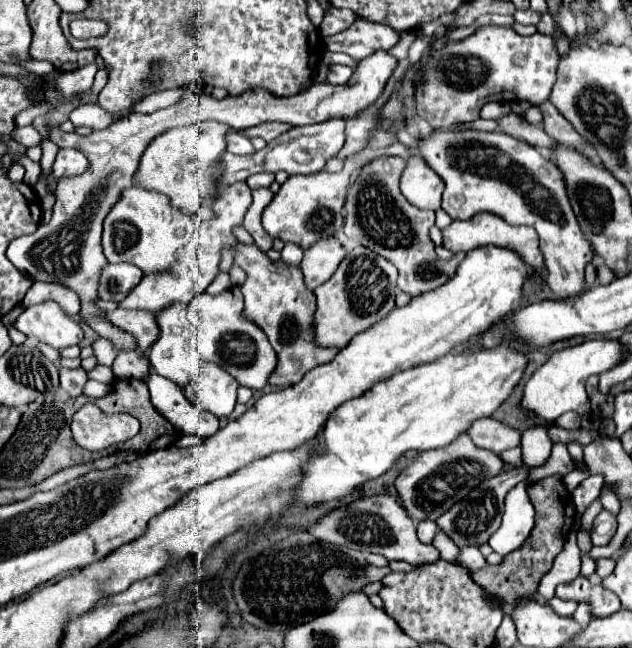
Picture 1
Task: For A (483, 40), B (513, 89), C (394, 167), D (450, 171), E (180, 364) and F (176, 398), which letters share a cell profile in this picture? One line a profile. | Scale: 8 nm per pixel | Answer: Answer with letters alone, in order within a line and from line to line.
A B
C
D
E
F

